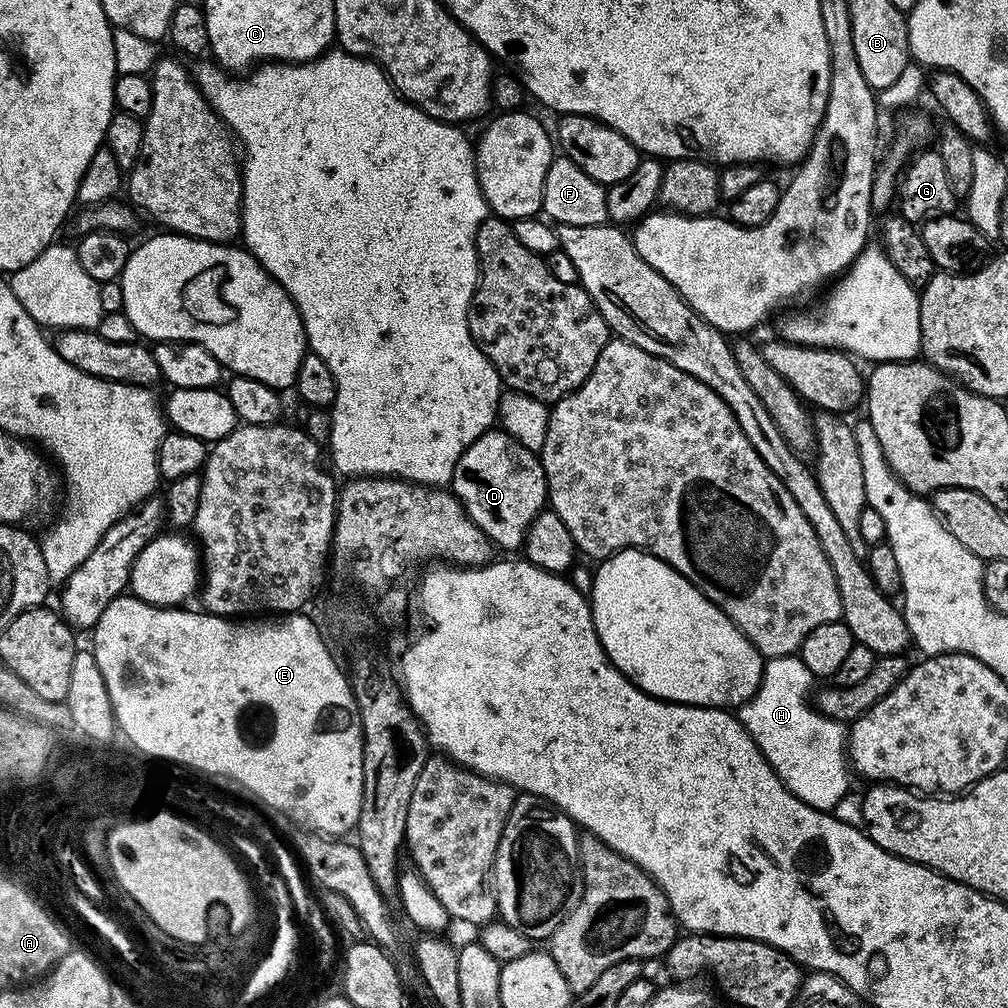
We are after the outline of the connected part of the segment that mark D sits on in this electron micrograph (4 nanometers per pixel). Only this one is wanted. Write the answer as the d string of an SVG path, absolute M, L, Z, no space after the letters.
M489 430L482 433L458 458L456 469L452 471L450 491L464 507L464 513L468 515L468 519L484 533L491 543L493 540L500 548L520 550L524 547L528 527L532 525L537 514L545 511L548 483L537 453L522 446L508 432Z

